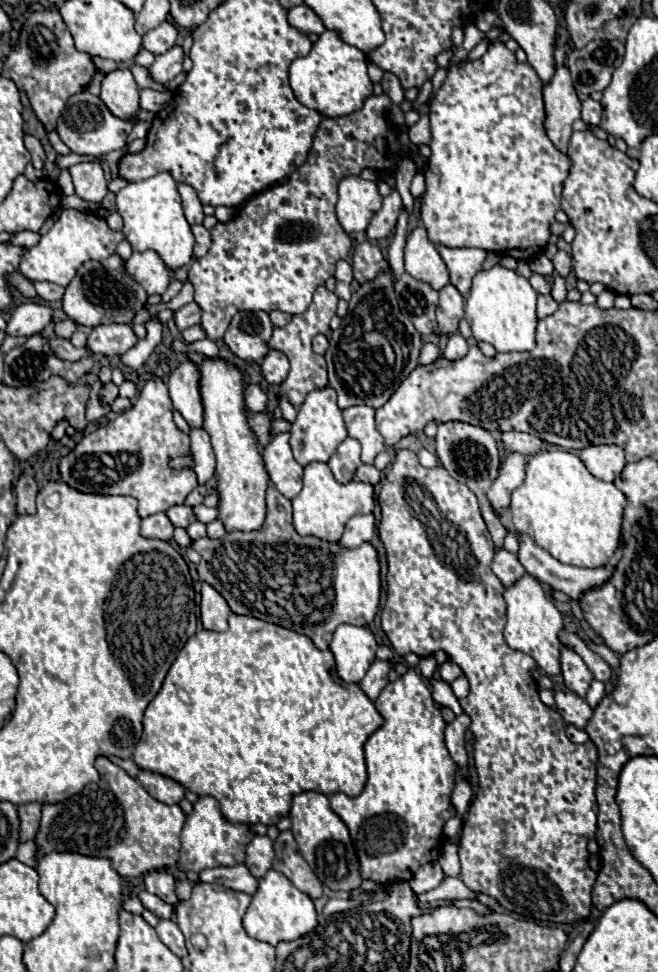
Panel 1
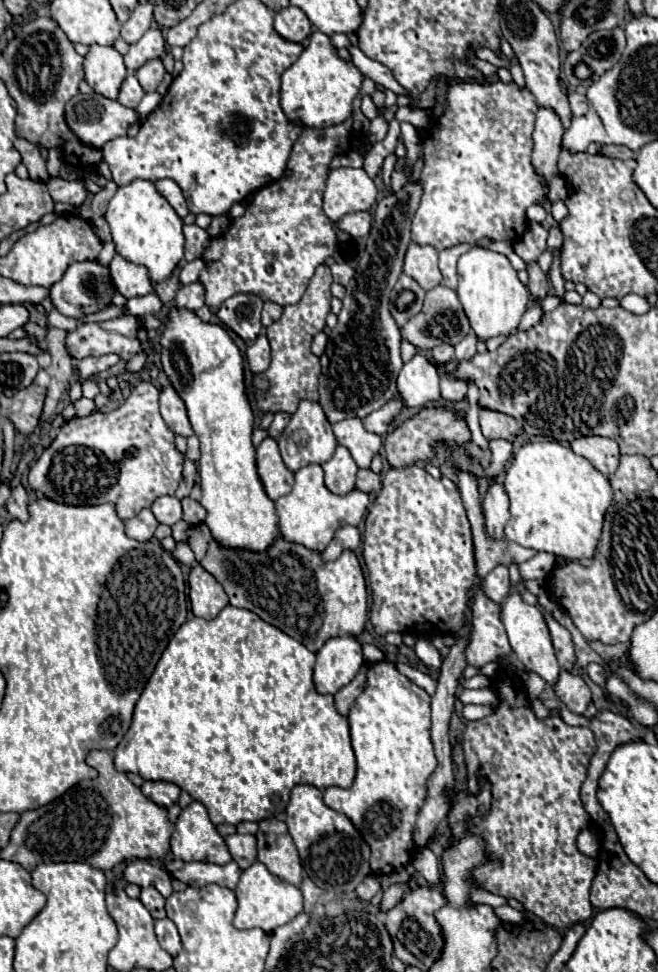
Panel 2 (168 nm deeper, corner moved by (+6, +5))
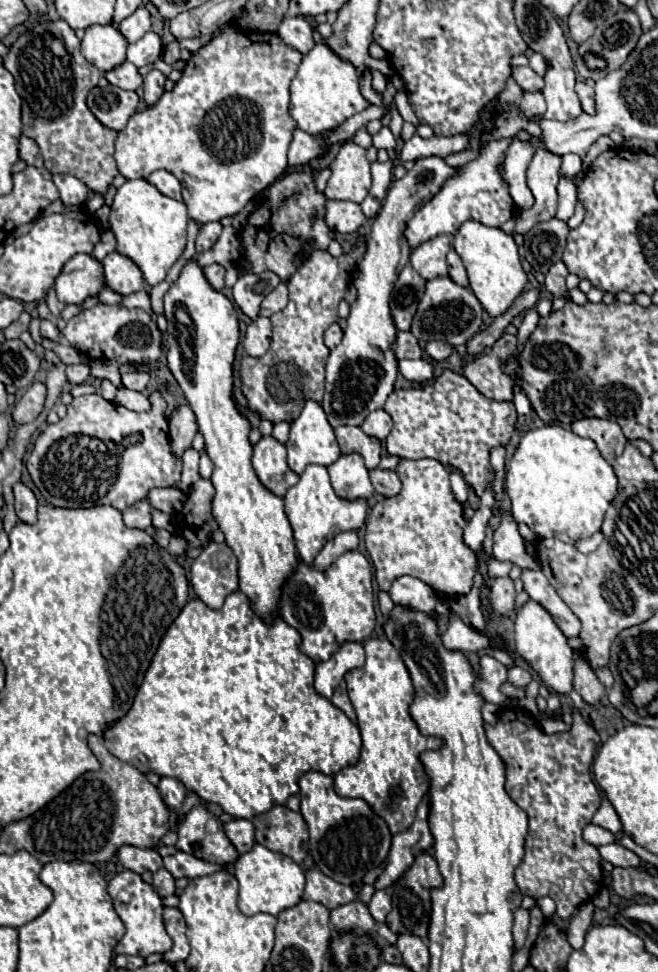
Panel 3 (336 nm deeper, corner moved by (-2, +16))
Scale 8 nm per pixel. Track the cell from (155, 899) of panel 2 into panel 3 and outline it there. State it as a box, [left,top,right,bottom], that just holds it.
[153,868,175,898]

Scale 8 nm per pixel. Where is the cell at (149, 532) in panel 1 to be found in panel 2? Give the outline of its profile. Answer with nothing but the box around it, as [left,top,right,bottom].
[125,509,159,541]

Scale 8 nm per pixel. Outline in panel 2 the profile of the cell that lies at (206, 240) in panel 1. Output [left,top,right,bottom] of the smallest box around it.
[185,225,209,261]

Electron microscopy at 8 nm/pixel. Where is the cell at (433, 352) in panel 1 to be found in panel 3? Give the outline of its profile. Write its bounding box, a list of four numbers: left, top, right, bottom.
[393,332,423,360]

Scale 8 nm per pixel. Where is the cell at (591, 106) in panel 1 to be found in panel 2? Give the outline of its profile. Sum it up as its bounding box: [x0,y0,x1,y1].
[569,93,587,115]

